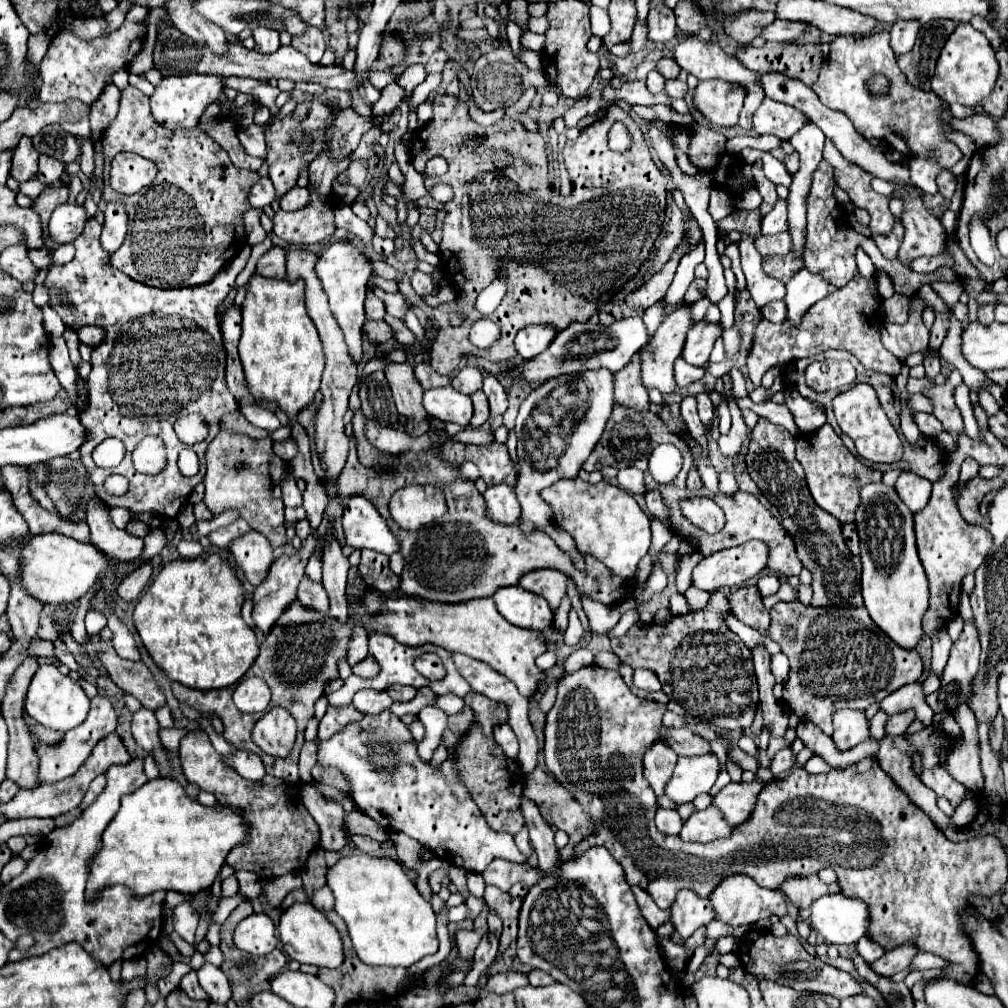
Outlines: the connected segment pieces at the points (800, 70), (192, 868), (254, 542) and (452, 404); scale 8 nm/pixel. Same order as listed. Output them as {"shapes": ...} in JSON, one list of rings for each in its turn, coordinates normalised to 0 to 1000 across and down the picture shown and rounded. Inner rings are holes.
{"shapes":[[[[760,43],[758,47],[732,47],[730,59],[752,74],[774,70],[798,80],[802,86],[812,78],[817,61],[813,45],[788,45],[788,43]]],[[[155,771],[147,777],[143,777],[133,787],[121,791],[119,805],[103,822],[101,840],[97,842],[93,852],[87,856],[89,872],[85,876],[85,894],[97,892],[97,888],[105,880],[115,878],[115,876],[127,878],[127,882],[131,882],[131,886],[135,890],[145,890],[159,882],[177,884],[183,888],[196,886],[198,882],[202,882],[202,880],[206,882],[212,876],[218,860],[222,858],[226,844],[232,838],[242,836],[244,832],[246,832],[244,816],[238,813],[236,805],[232,805],[230,801],[222,801],[222,799],[202,801],[196,795],[188,795],[183,789],[183,785],[175,773]]],[[[246,527],[238,533],[234,533],[226,547],[232,551],[234,561],[242,566],[242,572],[246,578],[256,580],[260,572],[264,572],[264,564],[270,561],[270,543],[264,537],[264,533],[256,527]]],[[[446,382],[421,388],[421,406],[440,420],[454,420],[458,424],[462,424],[468,414],[466,394],[454,390]]]]}

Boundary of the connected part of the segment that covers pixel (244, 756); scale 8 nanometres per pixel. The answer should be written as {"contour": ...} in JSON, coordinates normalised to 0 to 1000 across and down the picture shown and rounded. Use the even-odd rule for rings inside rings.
{"contour":[[[234,745],[230,751],[224,751],[222,757],[232,761],[242,773],[248,775],[258,775],[264,769],[260,753],[248,745]]]}

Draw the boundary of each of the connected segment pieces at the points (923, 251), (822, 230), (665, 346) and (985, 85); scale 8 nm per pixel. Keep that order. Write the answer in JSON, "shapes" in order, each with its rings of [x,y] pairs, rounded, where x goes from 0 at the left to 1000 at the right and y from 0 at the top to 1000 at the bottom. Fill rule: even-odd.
{"shapes":[[[[897,193],[895,197],[899,201],[899,211],[895,215],[899,233],[891,249],[893,261],[899,263],[899,259],[905,259],[911,255],[940,253],[938,229],[935,221],[917,207],[915,197],[905,193]]],[[[817,158],[813,160],[812,168],[806,174],[804,191],[800,195],[802,207],[802,235],[800,235],[800,249],[798,249],[798,263],[806,271],[817,273],[825,279],[827,285],[837,285],[849,271],[849,255],[847,249],[851,245],[851,231],[843,225],[841,213],[835,209],[831,199],[827,197],[827,168]]],[[[679,301],[677,305],[673,305],[671,309],[667,309],[659,316],[659,320],[649,330],[645,342],[635,348],[635,356],[637,356],[637,378],[639,378],[641,384],[651,384],[655,390],[669,390],[669,386],[671,386],[669,358],[675,354],[675,350],[679,346],[681,332],[685,328],[685,324],[687,324],[687,303]]],[[[952,23],[933,51],[929,70],[925,76],[925,90],[931,96],[935,96],[935,100],[938,100],[940,104],[952,102],[952,104],[968,106],[974,98],[978,98],[984,92],[990,72],[992,68],[988,61],[988,51],[984,49],[978,35],[968,31],[960,23]]]]}

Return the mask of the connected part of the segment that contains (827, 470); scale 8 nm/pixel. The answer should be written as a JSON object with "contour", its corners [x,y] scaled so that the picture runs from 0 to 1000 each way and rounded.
{"contour":[[[823,420],[815,422],[808,430],[794,430],[788,434],[790,438],[790,455],[798,463],[800,479],[806,495],[813,505],[827,511],[835,521],[849,517],[849,503],[853,501],[853,485],[861,479],[873,479],[875,467],[869,467],[857,461],[849,451],[841,447]]]}

